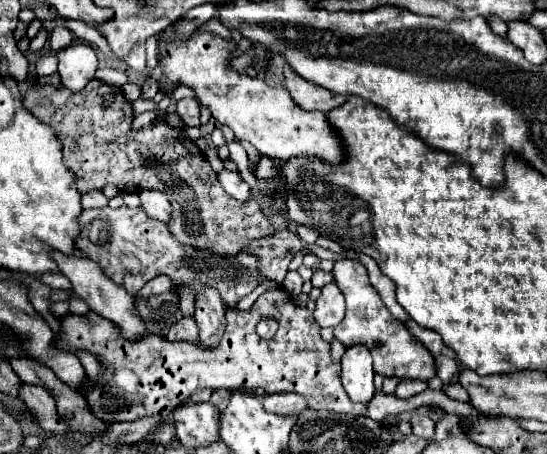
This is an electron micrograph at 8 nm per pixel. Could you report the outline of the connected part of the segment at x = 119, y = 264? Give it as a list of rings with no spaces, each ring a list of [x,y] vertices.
[[[142,207],[130,209],[86,209],[80,215],[80,237],[76,239],[78,249],[96,261],[102,271],[124,285],[124,289],[136,297],[136,293],[154,277],[166,275],[170,277],[174,287],[190,287],[196,295],[200,287],[214,287],[226,309],[234,309],[238,301],[250,295],[262,281],[256,265],[256,257],[248,253],[248,249],[236,253],[236,257],[220,257],[216,253],[208,253],[208,249],[196,249],[184,245],[174,239],[168,227],[160,221],[150,219]]]

